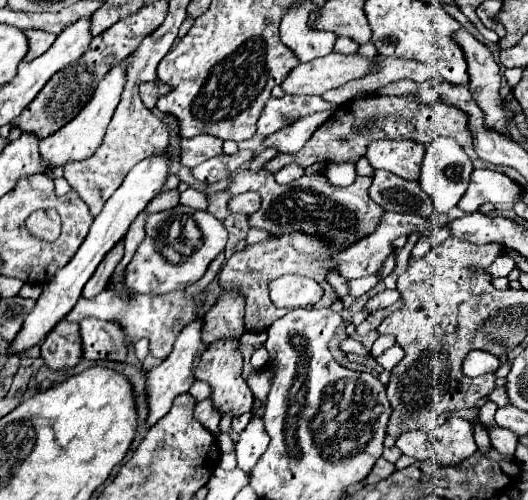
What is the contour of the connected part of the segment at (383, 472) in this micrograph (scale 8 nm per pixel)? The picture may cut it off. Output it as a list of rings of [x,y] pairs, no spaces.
[[[380,458],[380,460],[376,462],[374,470],[372,470],[372,472],[368,474],[368,478],[364,480],[364,484],[376,484],[376,482],[380,482],[380,480],[388,478],[388,476],[390,476],[394,470],[396,470],[396,468],[394,468],[394,464],[390,464],[388,460]]]

